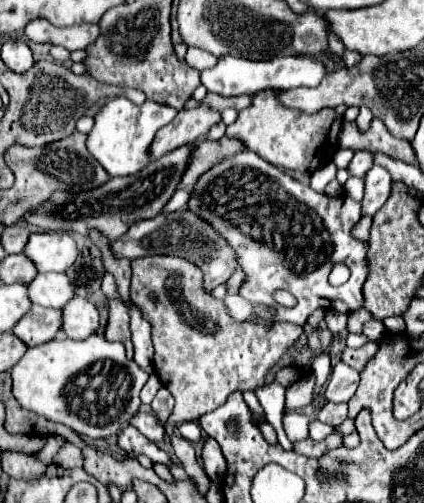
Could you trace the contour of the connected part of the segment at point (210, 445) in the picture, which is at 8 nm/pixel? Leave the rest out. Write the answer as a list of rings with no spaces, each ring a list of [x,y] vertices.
[[[205,437],[201,459],[205,463],[205,471],[213,481],[221,481],[225,473],[225,459],[221,455],[221,449],[213,437]]]

